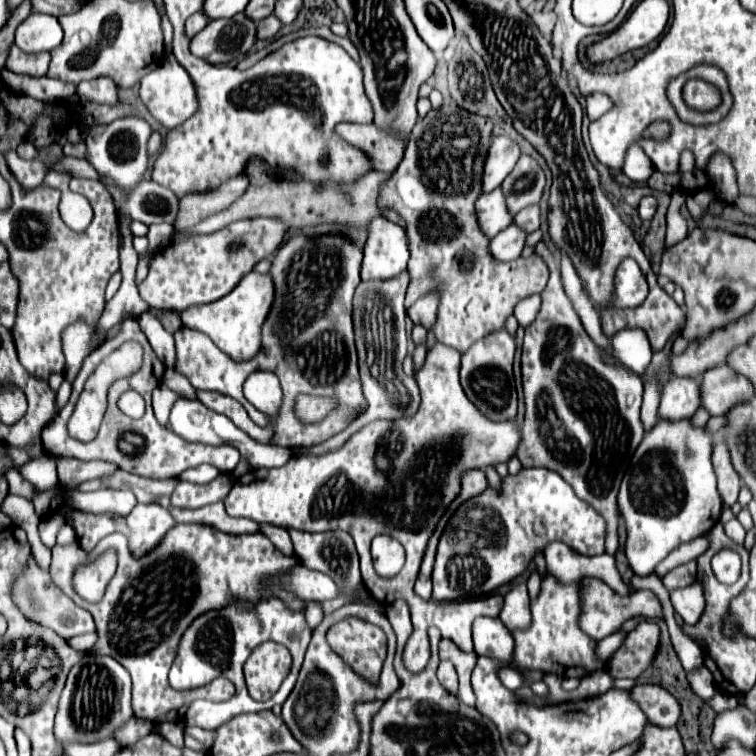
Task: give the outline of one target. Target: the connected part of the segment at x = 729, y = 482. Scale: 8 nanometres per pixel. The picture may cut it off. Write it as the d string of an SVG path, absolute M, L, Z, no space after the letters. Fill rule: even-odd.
M718 439L714 445L714 473L718 477L718 491L724 501L724 505L734 505L738 501L738 493L742 487L742 479L738 477L732 461L730 461L730 451L728 447Z

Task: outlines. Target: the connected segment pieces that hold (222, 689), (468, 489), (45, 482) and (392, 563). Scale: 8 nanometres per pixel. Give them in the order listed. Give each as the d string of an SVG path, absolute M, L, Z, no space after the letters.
M214 679L210 683L210 701L226 701L234 695L234 683L226 679Z
M468 471L462 477L462 493L460 493L460 499L462 501L468 501L468 499L476 497L478 493L482 493L486 487L488 487L488 479L486 479L486 473L484 471Z
M38 457L22 467L22 475L38 489L54 489L60 485L56 477L56 463L52 457Z
M378 535L372 541L372 559L376 569L400 569L404 565L404 547L390 535Z

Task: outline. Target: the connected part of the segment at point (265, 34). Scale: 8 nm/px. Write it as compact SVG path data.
M274 15L262 19L258 23L258 39L270 39L270 37L274 37L280 31L280 27L282 27L282 21L278 21L278 17L274 17Z

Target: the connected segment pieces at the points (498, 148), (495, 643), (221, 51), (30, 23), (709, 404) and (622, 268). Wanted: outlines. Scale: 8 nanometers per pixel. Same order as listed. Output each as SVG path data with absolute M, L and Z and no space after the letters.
M506 135L494 137L484 169L484 193L502 185L502 181L512 173L520 157L520 147Z
M478 617L472 625L474 651L500 661L510 661L514 651L514 639L510 631L498 621L498 617Z
M238 13L230 19L214 19L190 41L190 51L210 65L226 65L246 55L256 43L256 23Z
M32 13L16 29L16 45L24 53L52 51L62 43L62 27L54 15Z
M728 363L708 369L702 377L702 407L706 407L710 415L726 415L726 411L730 411L734 405L746 403L752 397L754 397L754 387L750 385L750 379L730 369Z
M632 257L622 259L614 275L614 293L612 293L612 309L630 309L638 307L648 295L648 283L638 263Z

